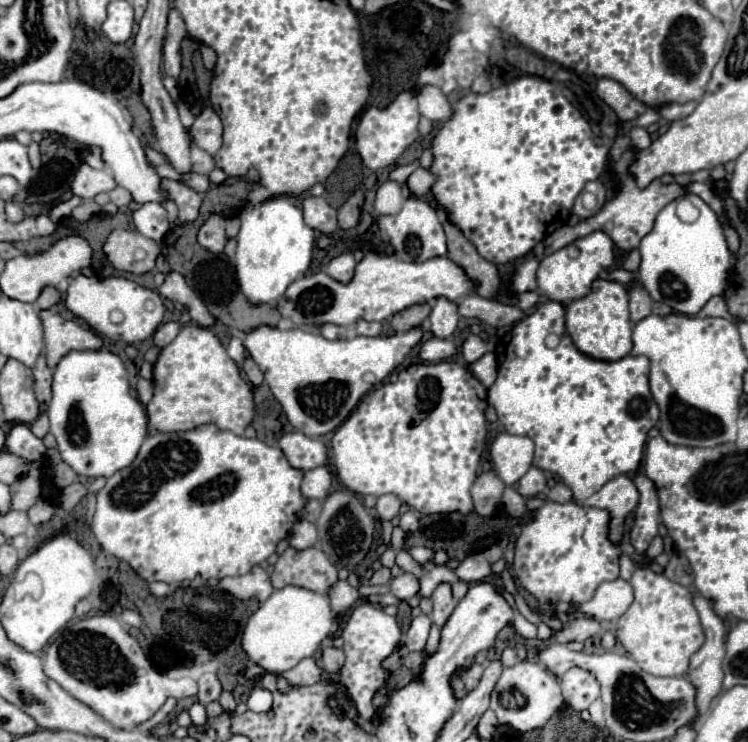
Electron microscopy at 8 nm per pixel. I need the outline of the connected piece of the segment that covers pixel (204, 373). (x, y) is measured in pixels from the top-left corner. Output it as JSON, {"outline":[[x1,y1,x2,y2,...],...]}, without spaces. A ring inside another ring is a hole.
{"outline":[[186,324,180,334,162,348,158,360,154,362,154,396,146,404,148,428,154,432,186,432,202,424,214,424,218,430,228,430,234,434,244,434,246,426,254,418,254,398,250,384,240,376,240,366,226,354,220,338,204,326]]}

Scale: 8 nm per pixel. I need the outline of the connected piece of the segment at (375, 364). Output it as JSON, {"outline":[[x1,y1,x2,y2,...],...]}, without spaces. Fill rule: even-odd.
{"outline":[[260,326,252,332,246,334,244,346,248,354,254,358,254,362,260,366,264,372,264,378,276,396,276,400,282,404,288,422,300,430,306,436,324,436,332,430,336,430,356,408,360,398,370,390,382,384,382,380,396,370,398,364,408,356,408,352,422,340,422,328,410,328,408,332,394,334,394,336,374,336,374,338,364,338,356,336,352,340,326,340,320,334,312,334,300,328,292,330,280,330,280,328,270,328,270,326]]}

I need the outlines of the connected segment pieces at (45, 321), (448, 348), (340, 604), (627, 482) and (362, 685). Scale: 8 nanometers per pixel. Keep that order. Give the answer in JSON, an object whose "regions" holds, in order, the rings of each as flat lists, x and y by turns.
{"regions":[[[40,310,40,320,44,326,44,342,46,342,46,362,50,368,68,354,68,350,96,350,102,346,102,338,94,334,90,328,82,328,74,320,64,320,64,316,56,310]],[[432,338,422,342,420,346,420,358,426,362,438,362,438,360,446,360,450,356,456,354,456,344,452,340,440,340,440,338]],[[340,580,332,586,332,590,326,594,330,604,332,604,332,612,338,614,338,612,344,612,348,610,358,598,360,598,360,592,356,588,352,588,346,580]],[[616,476,608,484,604,484,596,494,592,494,584,506,586,508,602,508,610,514,608,538,614,544,620,544,626,532,626,518,634,512,638,504,638,490,628,476]],[[360,604,352,610,344,630,342,630,342,638,344,638,344,652,346,652,346,662,340,670,340,680,346,684,348,694,354,698,356,702,356,710,358,714,368,720,368,722,378,722,380,720,380,708,372,706,372,696,376,694,376,690,380,690,386,684,386,670,382,668,382,660,386,656,390,656,398,646,400,646,400,628,396,618,388,616,384,610,374,608,372,604]]]}

